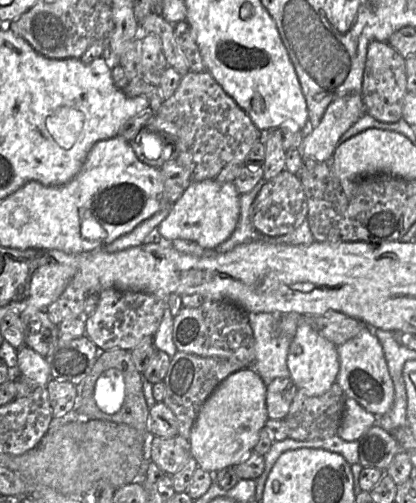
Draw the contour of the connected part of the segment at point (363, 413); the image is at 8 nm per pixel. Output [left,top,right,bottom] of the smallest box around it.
[336,398,377,442]

